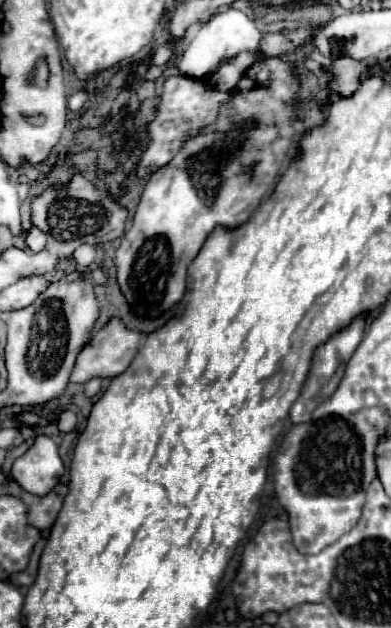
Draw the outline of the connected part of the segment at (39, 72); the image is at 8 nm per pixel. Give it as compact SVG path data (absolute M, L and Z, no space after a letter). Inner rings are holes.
M39 58L29 74L29 82L35 86L47 86L47 78L49 78L49 66L47 66L47 58Z

